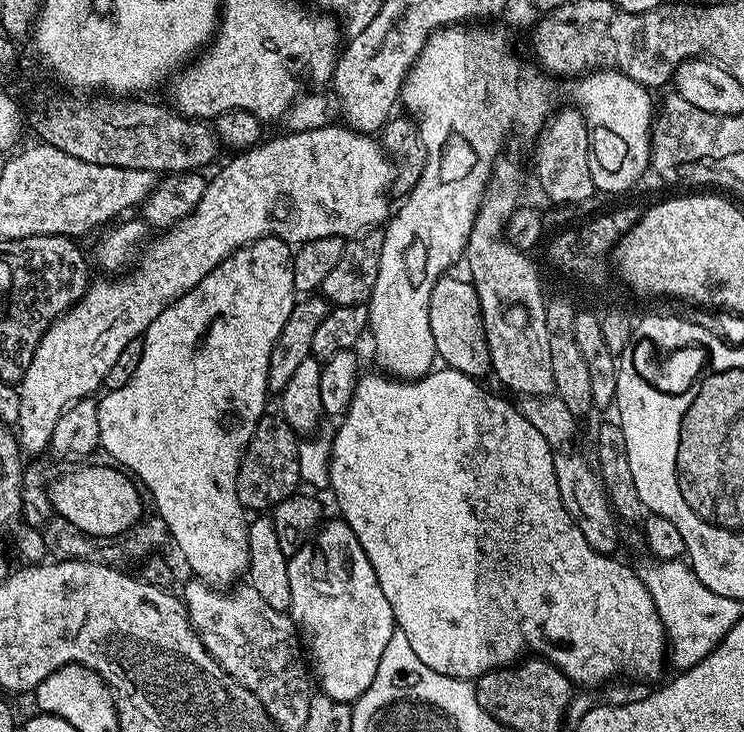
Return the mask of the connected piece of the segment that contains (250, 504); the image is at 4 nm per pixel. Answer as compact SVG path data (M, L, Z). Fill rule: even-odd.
M266 414L256 423L250 442L244 447L240 457L240 469L236 479L238 502L253 513L275 509L286 498L290 498L299 489L302 481L298 470L298 434L280 414ZM268 508L268 509L264 509Z

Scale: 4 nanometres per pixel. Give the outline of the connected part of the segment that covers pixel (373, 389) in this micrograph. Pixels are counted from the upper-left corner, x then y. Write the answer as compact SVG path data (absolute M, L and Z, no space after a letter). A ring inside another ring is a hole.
M440 366L419 380L398 380L376 372L357 379L354 398L336 428L332 452L328 456L328 488L336 495L339 515L348 523L350 530L354 530L358 542L362 542L362 550L366 550L366 558L370 558L370 566L374 566L378 586L382 586L382 594L386 602L390 602L397 629L401 633L404 631L403 643L414 650L424 667L449 680L479 677L493 668L515 664L525 654L535 654L550 661L576 686L600 684L619 672L631 674L634 656L642 654L642 636L664 634L662 622L652 620L652 612L656 608L654 598L641 582L635 567L627 568L617 558L602 558L600 552L582 538L582 530L578 530L562 502L562 494L558 494L552 445L538 434L538 430L534 430L534 426L530 426L530 422L526 422L513 401L511 404L500 396L491 396L480 385L483 383L458 370ZM636 604L644 604L644 618L640 616L640 610L636 610Z

